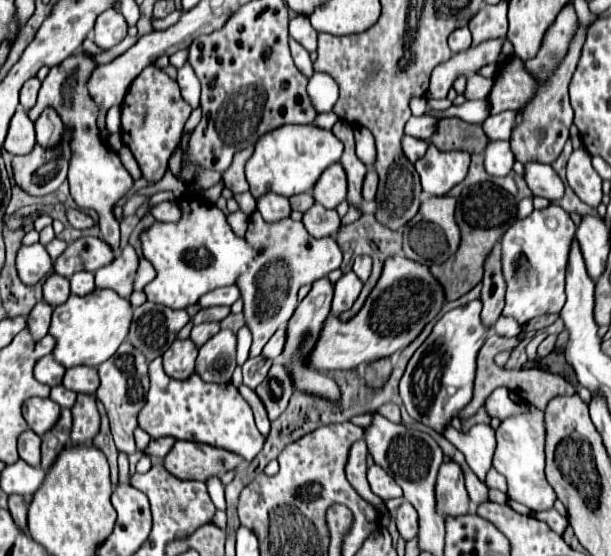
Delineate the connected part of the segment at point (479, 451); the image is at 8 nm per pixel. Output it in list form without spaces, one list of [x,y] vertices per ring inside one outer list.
[[[449,425],[447,433],[443,435],[465,455],[471,471],[485,482],[495,451],[495,431],[489,425],[475,425],[469,433],[455,433],[455,429]]]

